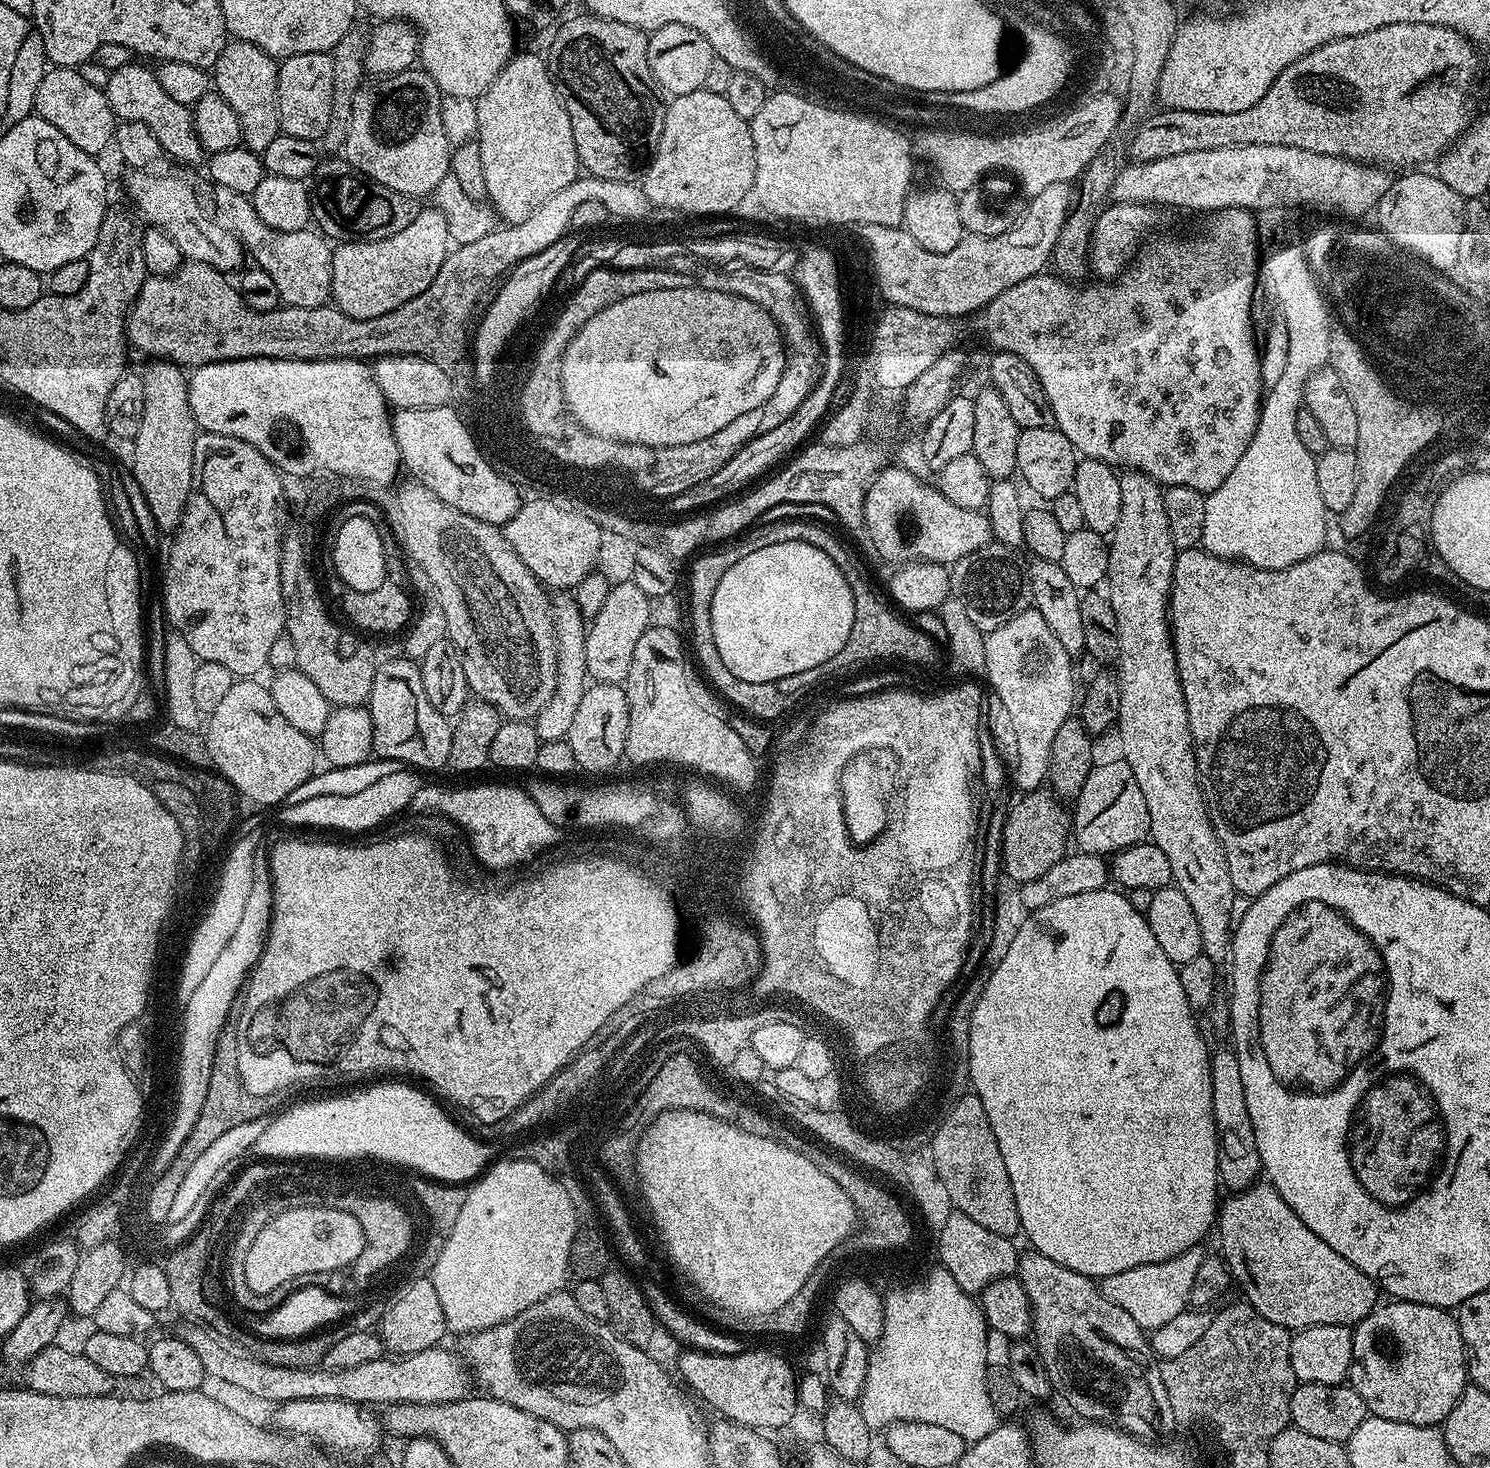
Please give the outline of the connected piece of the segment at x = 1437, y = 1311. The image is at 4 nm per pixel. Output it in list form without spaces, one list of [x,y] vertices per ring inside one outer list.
[[[1393,1299],[1388,1303],[1392,1304],[1381,1303],[1370,1315],[1366,1318],[1362,1318],[1359,1324],[1355,1325],[1352,1333],[1352,1365],[1348,1371],[1348,1380],[1350,1381],[1351,1387],[1356,1388],[1358,1394],[1362,1394],[1362,1398],[1366,1402],[1369,1413],[1373,1416],[1386,1418],[1390,1422],[1406,1422],[1410,1426],[1435,1428],[1443,1425],[1445,1418],[1450,1414],[1450,1410],[1454,1410],[1458,1398],[1470,1384],[1468,1379],[1468,1356],[1464,1353],[1462,1334],[1460,1333],[1460,1327],[1458,1326],[1455,1315],[1447,1308],[1426,1306],[1425,1304],[1410,1302],[1409,1300]]]

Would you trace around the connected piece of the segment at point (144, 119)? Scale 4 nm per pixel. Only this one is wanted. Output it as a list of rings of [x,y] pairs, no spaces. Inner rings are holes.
[[[133,62],[107,73],[108,84],[103,85],[103,90],[114,110],[117,121],[142,122],[143,125],[150,128],[151,134],[154,134],[154,138],[157,139],[161,149],[167,154],[169,152],[178,163],[196,164],[200,159],[201,163],[205,159],[206,153],[198,134],[194,130],[192,108],[182,102],[174,102],[174,98],[170,98],[170,94],[166,94],[166,90],[162,90],[162,85],[159,84],[155,71],[151,67],[147,68],[144,64],[147,63]]]

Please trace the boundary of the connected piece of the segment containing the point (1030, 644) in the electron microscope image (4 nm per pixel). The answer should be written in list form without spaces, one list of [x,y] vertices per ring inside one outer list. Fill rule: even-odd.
[[[1029,606],[1025,612],[1019,612],[1010,622],[1002,622],[993,632],[985,635],[985,664],[983,671],[988,672],[988,680],[1012,723],[1012,736],[1016,739],[1016,772],[1014,768],[1014,784],[1020,787],[1021,793],[1032,792],[1041,787],[1048,780],[1050,766],[1050,745],[1054,743],[1054,734],[1062,722],[1070,719],[1074,712],[1074,705],[1078,700],[1076,680],[1072,677],[1073,657],[1062,648],[1061,642],[1054,636],[1046,624],[1046,619],[1033,607]]]

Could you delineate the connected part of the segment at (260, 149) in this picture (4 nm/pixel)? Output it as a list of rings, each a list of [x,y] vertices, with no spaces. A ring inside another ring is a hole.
[[[233,39],[225,43],[218,62],[214,65],[214,88],[220,93],[234,114],[238,114],[243,147],[251,152],[263,153],[274,138],[281,136],[280,115],[278,114],[278,74],[277,61],[270,54],[258,50],[245,40]]]

